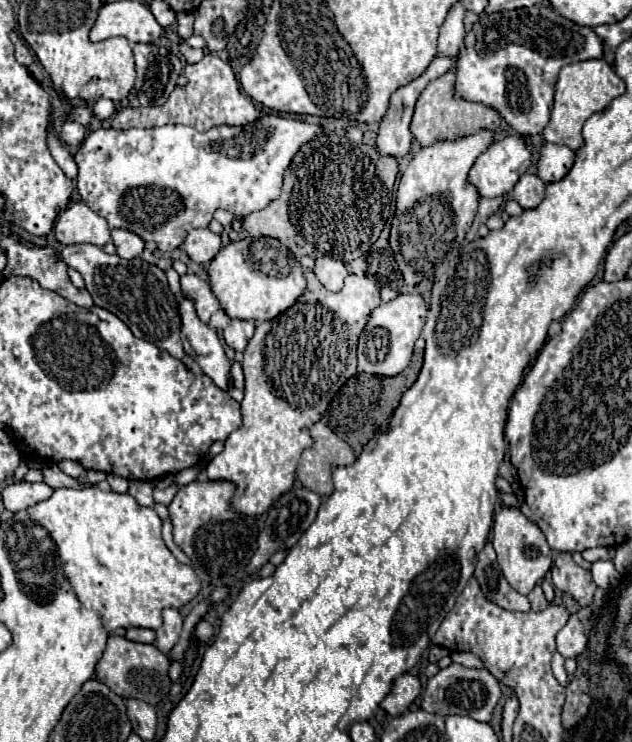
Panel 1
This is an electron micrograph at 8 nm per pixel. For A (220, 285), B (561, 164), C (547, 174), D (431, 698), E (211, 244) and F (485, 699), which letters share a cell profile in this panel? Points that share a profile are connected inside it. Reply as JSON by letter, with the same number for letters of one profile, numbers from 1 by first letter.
{"A":1,"B":2,"C":2,"D":3,"E":4,"F":3}

